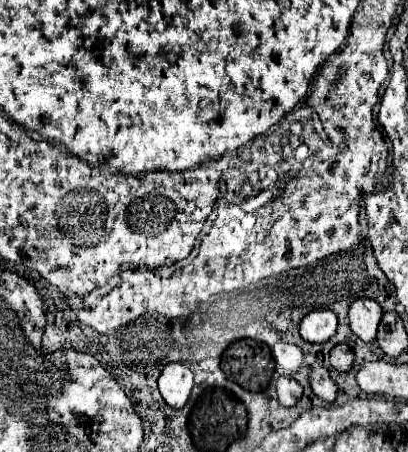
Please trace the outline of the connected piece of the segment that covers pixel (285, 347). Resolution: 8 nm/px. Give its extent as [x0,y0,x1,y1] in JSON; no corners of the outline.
[271,343,305,373]

